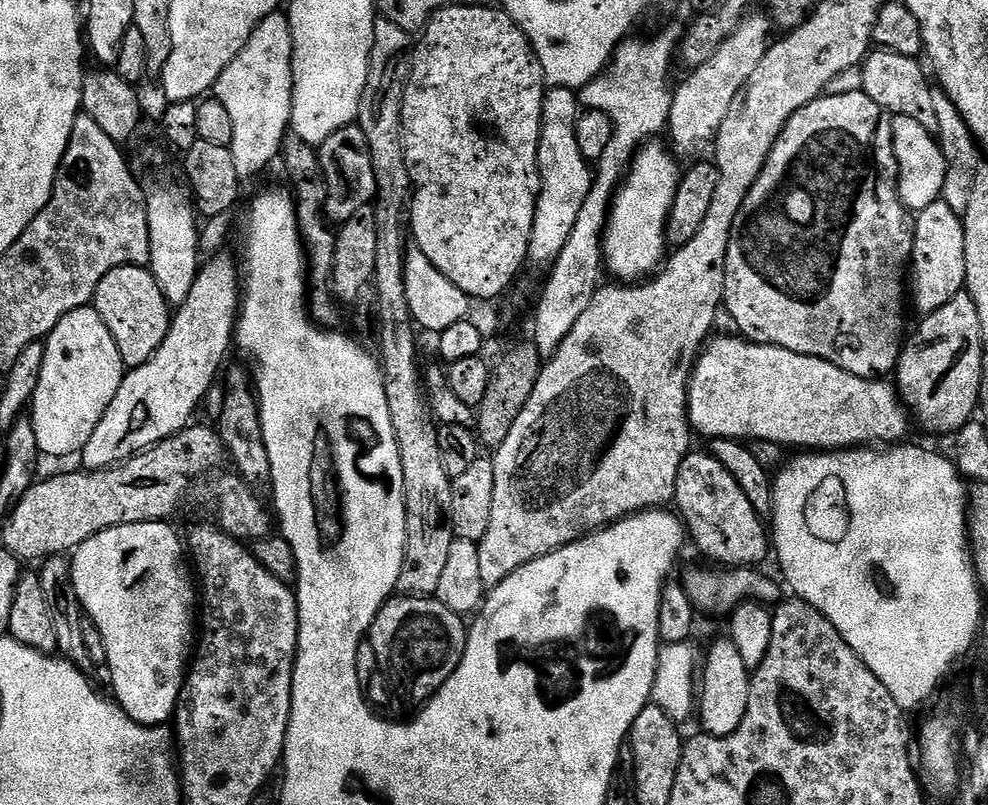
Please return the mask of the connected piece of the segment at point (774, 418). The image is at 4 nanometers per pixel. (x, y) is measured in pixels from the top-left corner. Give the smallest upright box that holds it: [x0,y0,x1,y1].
[688,334,910,450]

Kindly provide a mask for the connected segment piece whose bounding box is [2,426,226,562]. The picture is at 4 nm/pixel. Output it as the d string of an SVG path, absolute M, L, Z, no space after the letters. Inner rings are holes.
M189 426L183 428L178 434L174 434L170 438L166 438L162 442L158 442L152 448L146 449L145 452L139 452L137 456L132 456L125 460L123 464L116 464L112 468L97 468L95 470L79 470L80 472L64 472L61 476L52 476L49 480L44 478L37 479L30 490L26 490L26 494L22 498L22 502L18 502L18 506L13 510L11 516L7 517L4 528L4 544L2 544L3 551L8 552L11 556L16 557L21 562L27 560L36 560L35 562L43 561L50 556L59 556L61 554L75 553L82 542L86 542L94 534L110 530L114 526L122 526L123 524L145 524L151 520L159 520L161 522L167 521L168 516L172 516L176 512L176 507L184 500L184 495L192 488L192 483L195 480L203 478L207 472L212 472L220 463L225 463L226 453L224 451L224 444L220 441L220 433L215 427L212 428L196 428L197 426Z

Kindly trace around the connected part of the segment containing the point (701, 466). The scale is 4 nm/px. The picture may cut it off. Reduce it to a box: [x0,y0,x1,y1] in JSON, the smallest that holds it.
[674,451,770,566]

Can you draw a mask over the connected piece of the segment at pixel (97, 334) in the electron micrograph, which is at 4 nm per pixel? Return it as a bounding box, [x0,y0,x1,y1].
[30,306,126,457]

